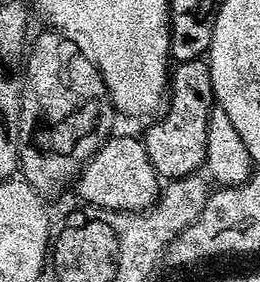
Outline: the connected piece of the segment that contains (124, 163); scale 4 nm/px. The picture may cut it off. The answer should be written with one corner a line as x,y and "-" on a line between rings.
109,137
92,159
85,162
74,185
80,193
81,203
101,206
107,210
146,210
156,203
162,189
162,179
157,174
143,141
136,138

